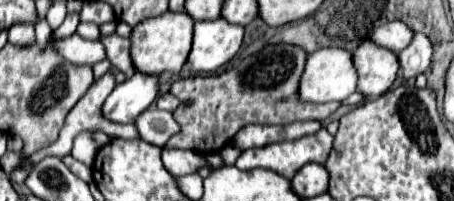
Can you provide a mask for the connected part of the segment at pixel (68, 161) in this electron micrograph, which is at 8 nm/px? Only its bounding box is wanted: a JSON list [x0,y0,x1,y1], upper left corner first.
[62,155,93,183]

